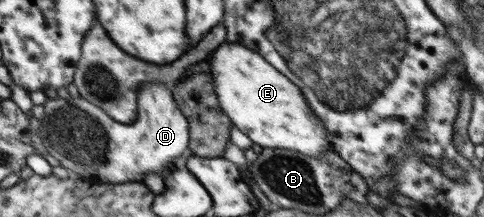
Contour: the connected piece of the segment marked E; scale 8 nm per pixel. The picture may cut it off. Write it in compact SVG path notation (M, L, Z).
M225 40L209 56L208 63L222 111L255 144L297 151L318 159L327 151L334 151L325 125L314 116L301 89L257 52Z

